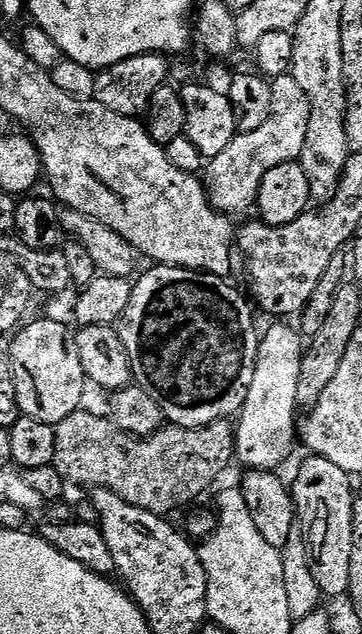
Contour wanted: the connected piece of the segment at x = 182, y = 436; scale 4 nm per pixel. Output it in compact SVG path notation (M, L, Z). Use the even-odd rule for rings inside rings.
M80 410L69 414L69 418L54 425L57 438L54 468L72 485L84 484L87 490L108 488L110 492L116 492L118 496L125 498L131 505L149 510L150 513L172 515L173 510L191 501L195 494L212 487L216 483L212 477L212 470L226 469L226 465L235 456L234 437L226 432L228 425L226 421L215 422L205 428L185 428L167 424L148 440L122 432L115 425L115 421L106 415L94 416L87 411Z

